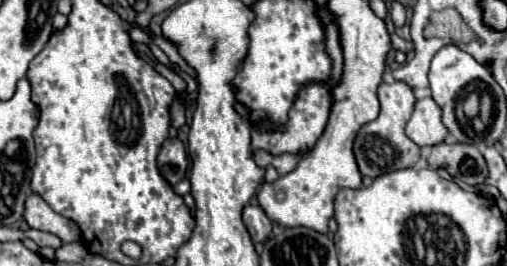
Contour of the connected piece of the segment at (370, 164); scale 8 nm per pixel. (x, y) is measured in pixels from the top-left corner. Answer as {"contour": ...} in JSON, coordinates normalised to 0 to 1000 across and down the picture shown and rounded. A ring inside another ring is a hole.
{"contour":[[[793,305],[777,312],[750,312],[746,327],[746,372],[750,372],[750,432],[738,455],[718,462],[698,523],[698,590],[706,613],[706,635],[718,665],[750,665],[757,650],[773,650],[781,635],[817,628],[828,598],[828,553],[797,500],[797,477],[805,462],[805,440],[817,417],[821,365],[805,320]]]}

